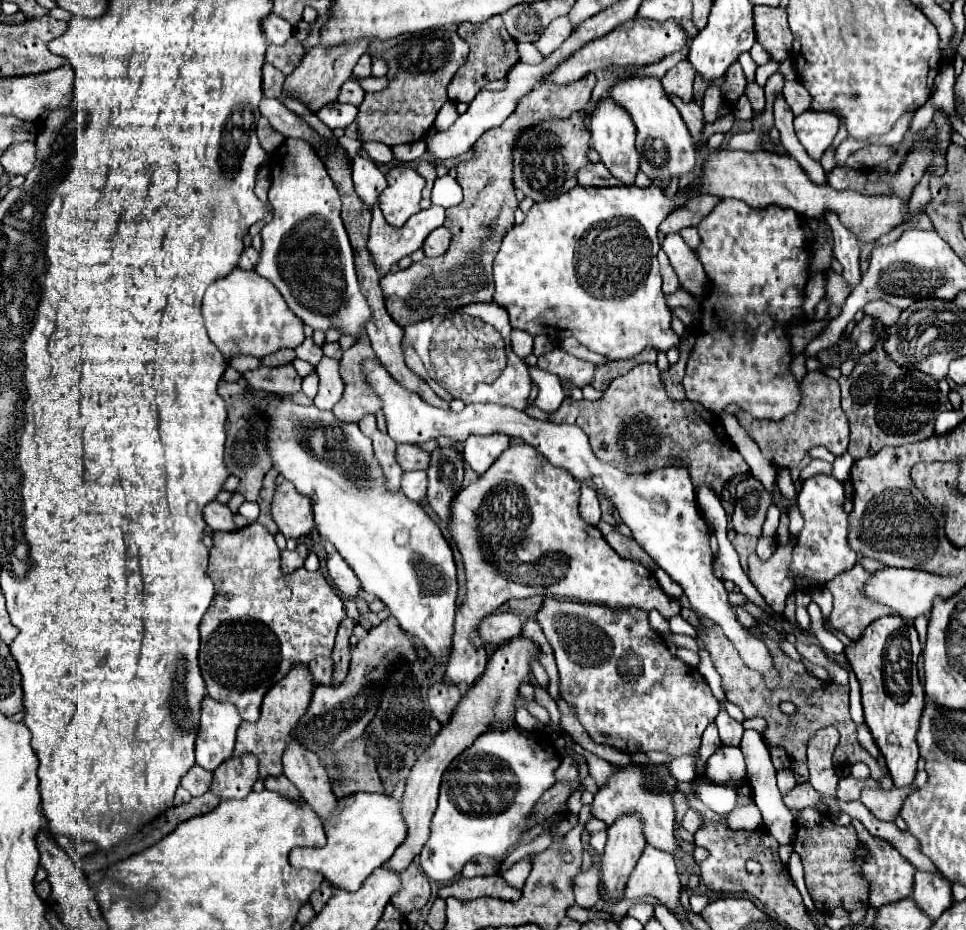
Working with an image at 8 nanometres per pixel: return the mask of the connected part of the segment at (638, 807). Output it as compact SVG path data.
M630 761L626 767L614 767L612 777L594 795L590 809L596 819L606 823L606 827L610 827L616 819L620 819L624 815L636 815L642 821L642 831L644 831L646 841L650 845L654 845L656 849L664 849L664 851L670 851L672 855L680 855L680 859L688 867L688 865L696 865L696 861L690 853L682 851L680 841L674 837L676 811L674 811L672 797L676 791L678 791L678 781L664 763Z

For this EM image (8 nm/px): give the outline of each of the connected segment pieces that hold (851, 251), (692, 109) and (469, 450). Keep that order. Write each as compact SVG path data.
M828 213L826 223L832 229L832 237L834 237L834 257L842 263L844 267L844 279L856 287L860 283L860 263L858 263L858 255L860 255L860 245L856 241L856 237L852 237L852 233L848 233L848 229L844 229L844 225L840 225L838 217L834 213Z
M670 95L670 99L672 99L672 103L676 105L676 109L680 111L680 115L682 115L682 119L684 119L688 131L690 131L692 137L698 141L698 139L700 139L700 131L702 131L702 127L704 127L702 109L700 109L694 101L684 103L684 101L680 101L678 97L672 97L672 95Z
M494 433L486 437L470 435L464 443L464 459L478 475L482 475L500 457L500 453L508 449L508 445L510 445L510 437L502 433Z

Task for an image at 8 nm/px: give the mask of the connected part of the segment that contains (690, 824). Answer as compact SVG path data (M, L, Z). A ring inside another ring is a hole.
M688 811L688 813L686 813L686 817L684 817L684 821L682 821L682 827L684 827L686 831L694 833L694 831L698 831L698 829L700 829L700 825L702 825L700 815L698 815L698 813L694 813L694 811Z

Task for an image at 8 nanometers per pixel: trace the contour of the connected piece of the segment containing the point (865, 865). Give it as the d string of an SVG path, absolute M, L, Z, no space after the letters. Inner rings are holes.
M854 819L852 825L856 827L858 839L860 839L860 847L856 849L854 857L860 861L860 875L870 885L870 905L872 907L882 907L886 903L910 897L912 895L912 885L914 885L914 873L916 873L912 863L908 863L886 839L870 835L860 821Z

